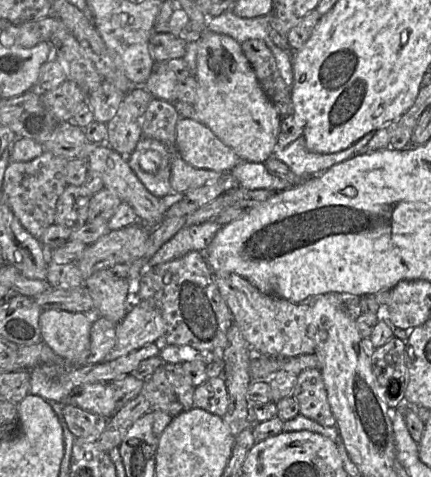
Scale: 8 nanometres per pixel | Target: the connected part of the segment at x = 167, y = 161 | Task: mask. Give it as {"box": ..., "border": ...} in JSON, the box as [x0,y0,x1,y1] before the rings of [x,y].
{"box":[126,136,172,199],"border":[[[142,136],[126,159],[152,195],[160,199],[172,192],[171,153],[160,141]]]}

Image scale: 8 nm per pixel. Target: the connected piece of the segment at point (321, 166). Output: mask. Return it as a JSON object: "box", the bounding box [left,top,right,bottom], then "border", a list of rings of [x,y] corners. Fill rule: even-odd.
{"box":[272,131,375,181],"border":[[[375,131],[370,132],[349,148],[331,154],[309,151],[306,148],[305,139],[302,135],[284,149],[276,149],[272,156],[286,164],[298,178],[298,181],[304,181],[323,173],[332,166],[356,154],[362,153],[362,148],[367,145],[374,134]]]}

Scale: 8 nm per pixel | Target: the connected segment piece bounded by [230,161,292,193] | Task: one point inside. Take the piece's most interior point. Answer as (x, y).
(253, 176)

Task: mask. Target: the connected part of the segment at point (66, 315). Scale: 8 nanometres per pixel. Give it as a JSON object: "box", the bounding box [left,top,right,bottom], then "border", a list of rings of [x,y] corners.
{"box":[41,310,91,365],"border":[[[42,310],[41,340],[71,365],[90,345],[91,322],[91,315],[86,313]]]}

